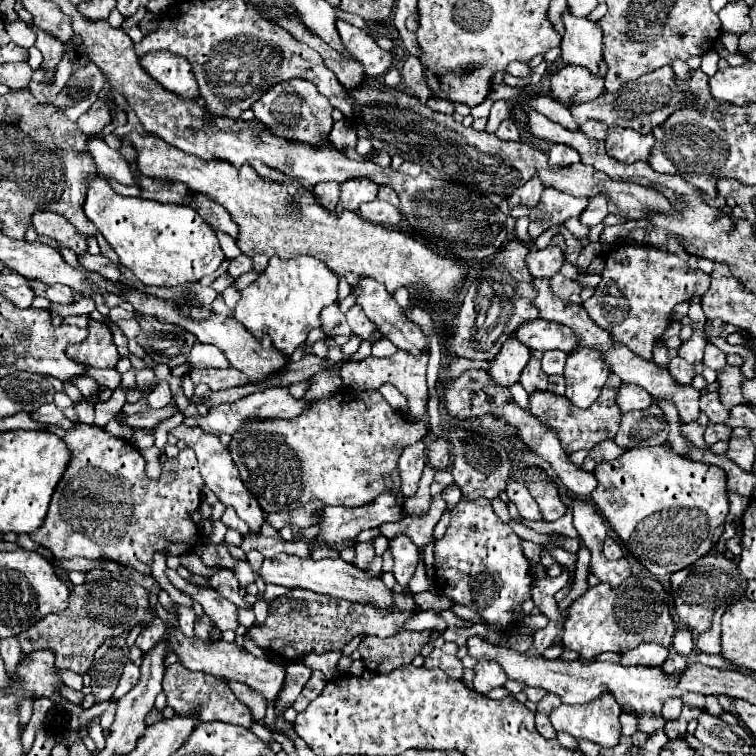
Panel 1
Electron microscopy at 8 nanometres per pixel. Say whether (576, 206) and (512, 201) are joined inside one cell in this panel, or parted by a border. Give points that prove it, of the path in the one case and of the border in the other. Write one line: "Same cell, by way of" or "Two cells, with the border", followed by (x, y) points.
Two cells, with the border (530, 209), (534, 208), (539, 203), (544, 188)

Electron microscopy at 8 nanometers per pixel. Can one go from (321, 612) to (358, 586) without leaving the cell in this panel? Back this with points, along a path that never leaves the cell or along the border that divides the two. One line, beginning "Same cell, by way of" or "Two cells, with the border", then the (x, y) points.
Two cells, with the border (319, 594), (328, 594), (352, 603), (375, 605), (376, 609), (390, 609), (394, 607), (392, 592)

